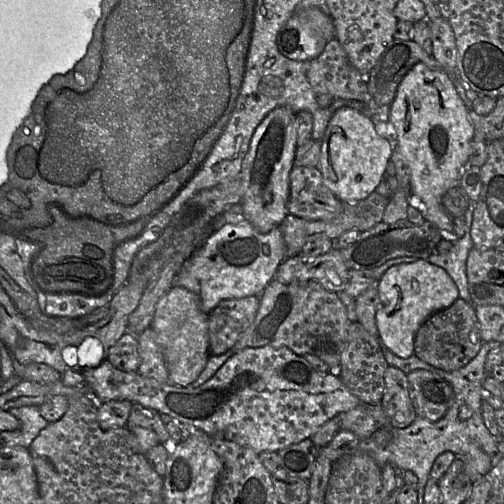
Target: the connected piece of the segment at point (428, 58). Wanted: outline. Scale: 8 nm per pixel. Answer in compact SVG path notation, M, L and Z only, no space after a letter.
M394 39L388 45L366 75L368 93L379 106L372 116L373 120L388 122L389 107L397 88L405 75L417 63L448 72L432 55L412 40Z

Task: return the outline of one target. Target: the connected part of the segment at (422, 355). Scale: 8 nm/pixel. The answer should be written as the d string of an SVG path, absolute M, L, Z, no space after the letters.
M459 297L451 306L431 314L420 326L414 338L414 355L436 368L453 371L468 364L482 344L475 306Z

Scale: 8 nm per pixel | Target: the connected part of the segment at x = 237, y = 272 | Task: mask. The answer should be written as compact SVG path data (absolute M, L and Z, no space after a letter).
M245 219L237 224L227 223L207 236L184 263L173 285L196 294L202 311L209 315L222 300L252 295L260 298L285 258L286 246L279 226L261 233Z

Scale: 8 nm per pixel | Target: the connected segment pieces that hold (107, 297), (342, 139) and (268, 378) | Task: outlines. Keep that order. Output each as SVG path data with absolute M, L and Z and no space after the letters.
M112 286L99 297L87 297L79 294L47 295L45 313L51 317L80 318L96 308L109 305L113 295Z
M352 107L337 109L321 138L318 169L330 191L342 203L357 203L376 190L383 178L396 141L380 135L372 119Z
M270 345L245 348L234 353L207 382L197 388L182 387L172 383L161 384L142 376L139 372L127 372L115 368L107 359L96 367L82 369L85 387L98 403L128 400L140 403L169 415L183 423L194 426L211 438L224 438L242 446L250 447L258 454L280 451L294 443L311 438L327 421L347 412L361 402L346 387L340 376L315 371L303 356L287 347Z

